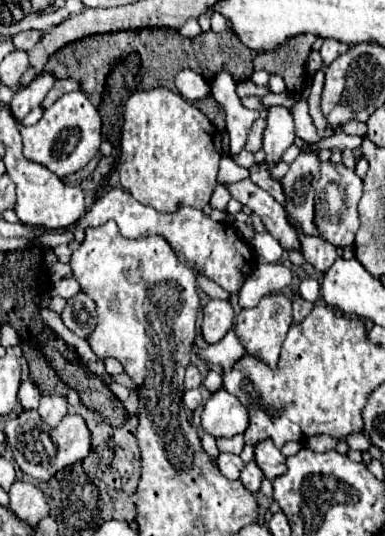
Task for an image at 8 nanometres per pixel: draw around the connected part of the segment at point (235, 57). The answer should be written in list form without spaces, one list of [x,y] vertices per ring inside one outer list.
[[[227,27],[223,33],[207,31],[197,35],[195,39],[185,39],[177,31],[171,29],[139,29],[139,31],[117,31],[117,33],[105,33],[105,35],[91,35],[85,39],[79,39],[75,43],[65,45],[59,49],[49,63],[45,65],[45,73],[55,75],[55,79],[75,79],[81,85],[81,91],[95,103],[95,107],[101,103],[101,93],[105,85],[105,77],[109,75],[111,67],[119,57],[125,57],[127,53],[137,51],[141,57],[141,77],[143,77],[143,89],[153,87],[167,87],[171,91],[177,91],[173,85],[173,77],[183,67],[193,67],[199,71],[207,81],[213,79],[219,71],[229,71],[235,81],[249,79],[253,73],[253,60],[257,52],[243,47],[239,43],[239,37],[231,27]]]

